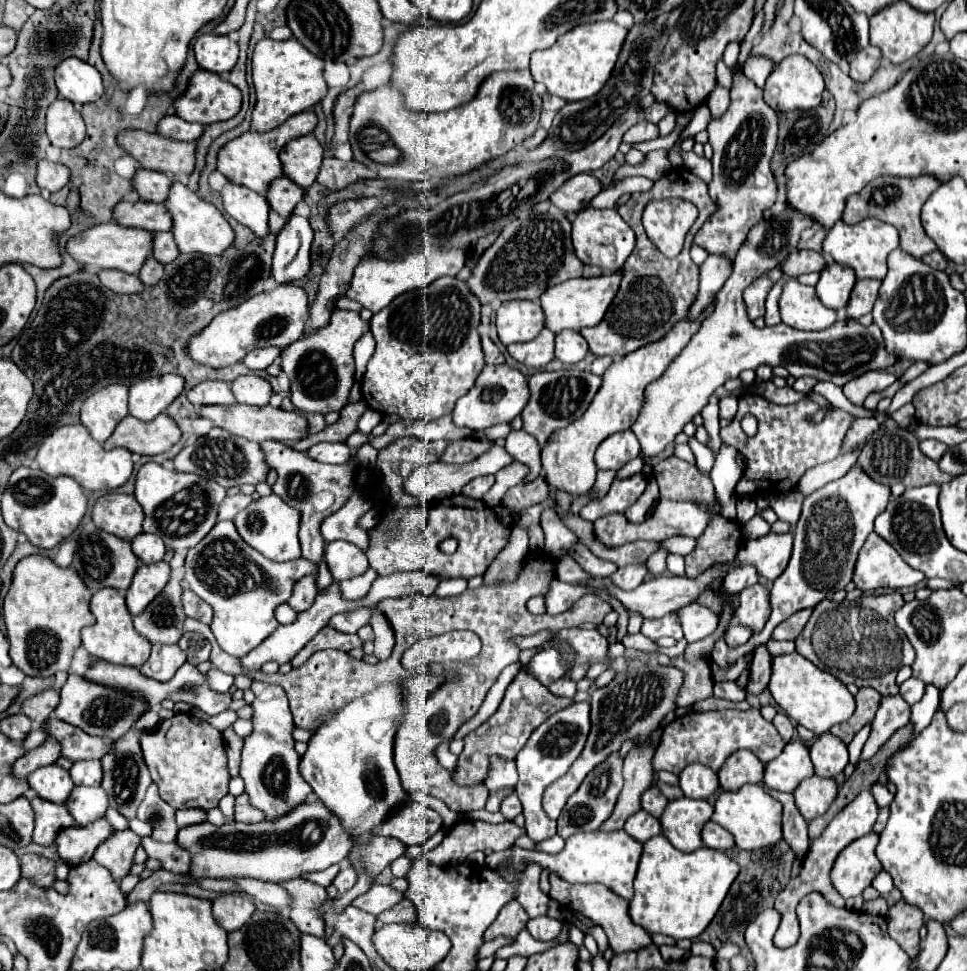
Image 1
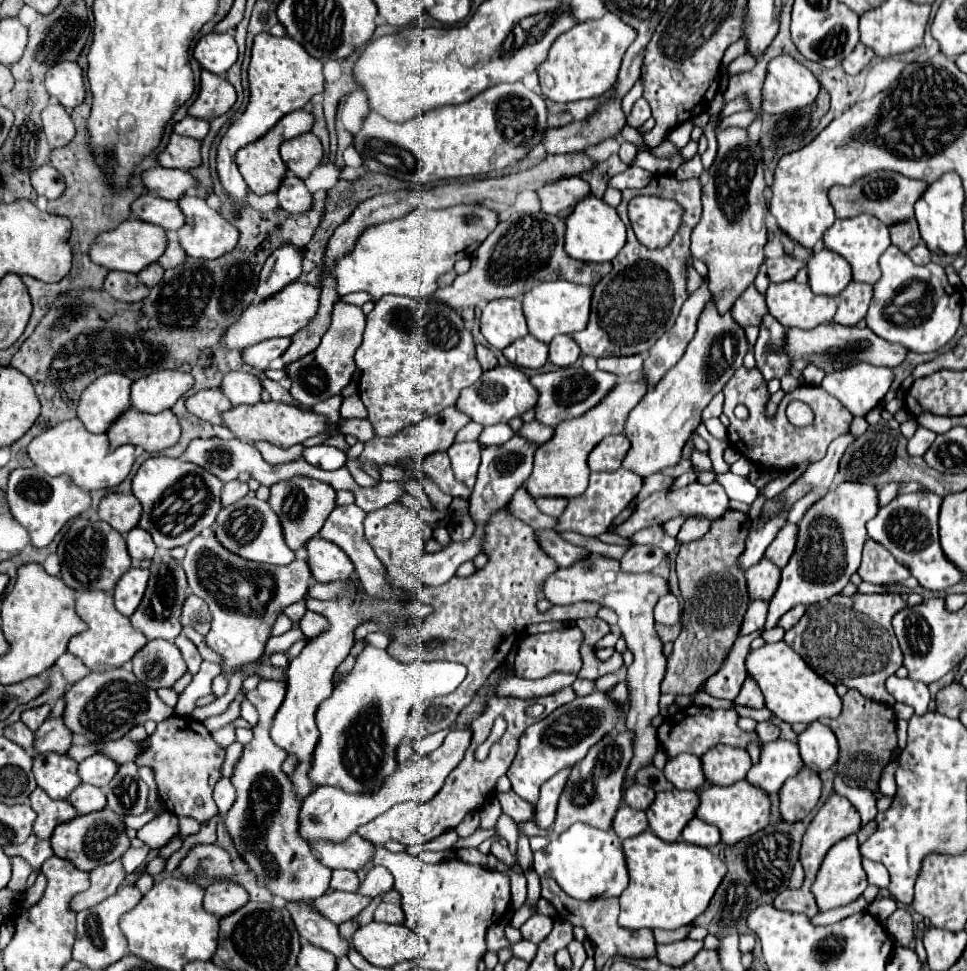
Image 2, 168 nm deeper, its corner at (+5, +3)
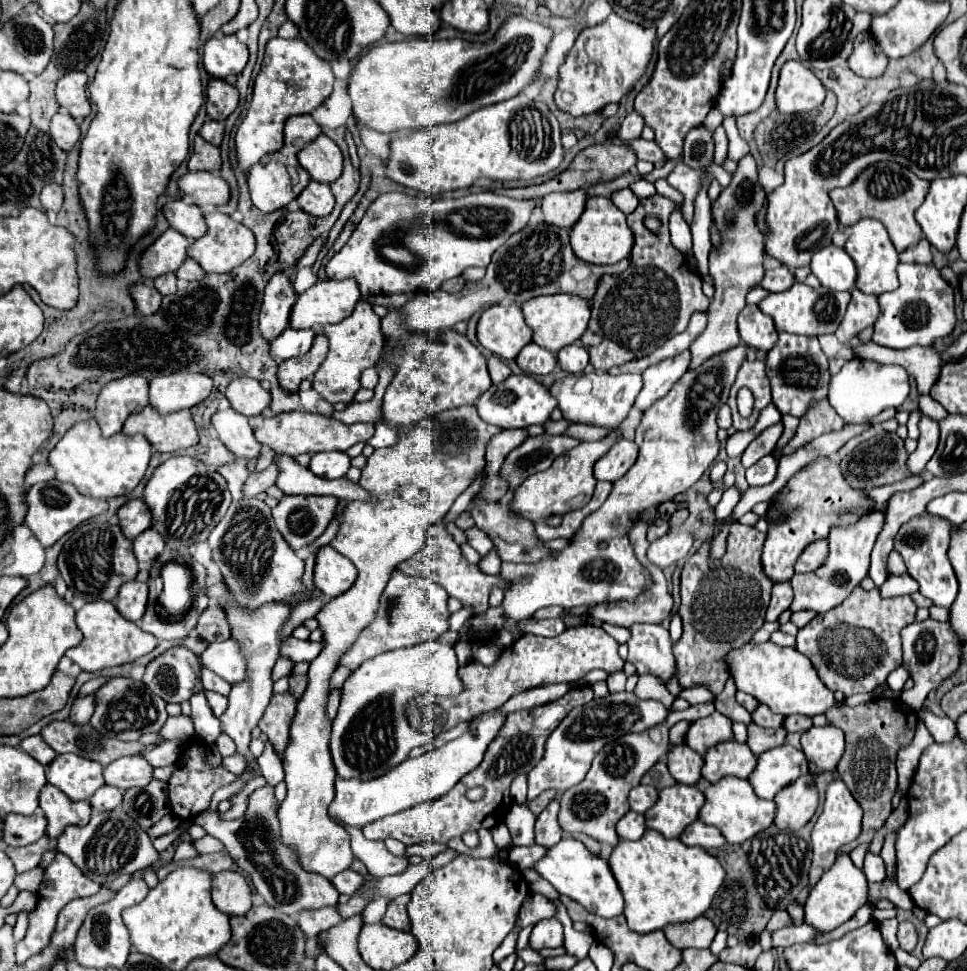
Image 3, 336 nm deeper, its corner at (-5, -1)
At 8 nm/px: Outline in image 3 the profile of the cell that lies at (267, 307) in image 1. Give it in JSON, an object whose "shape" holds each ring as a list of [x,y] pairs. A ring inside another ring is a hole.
{"shape":[[[356,279],[316,281],[316,285],[298,295],[292,307],[290,327],[322,329],[324,325],[340,323],[352,315],[360,299],[362,295]]]}

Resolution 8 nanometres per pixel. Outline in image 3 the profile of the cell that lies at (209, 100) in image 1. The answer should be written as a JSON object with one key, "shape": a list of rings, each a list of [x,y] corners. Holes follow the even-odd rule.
{"shape":[[[210,79],[206,87],[206,111],[212,119],[224,121],[238,107],[238,89],[224,79]]]}

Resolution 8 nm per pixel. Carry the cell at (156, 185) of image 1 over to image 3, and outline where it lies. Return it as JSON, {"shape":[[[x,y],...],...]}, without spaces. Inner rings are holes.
{"shape":[[[190,171],[178,183],[180,183],[180,189],[186,193],[186,199],[196,203],[198,207],[226,205],[230,199],[228,183],[222,179],[220,173]]]}

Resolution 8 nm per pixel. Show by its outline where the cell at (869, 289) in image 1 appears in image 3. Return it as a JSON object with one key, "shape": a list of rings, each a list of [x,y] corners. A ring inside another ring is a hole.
{"shape":[[[854,289],[852,291],[852,301],[848,305],[848,311],[846,311],[846,317],[836,331],[838,341],[846,343],[852,337],[856,337],[860,331],[870,327],[876,321],[878,311],[880,311],[880,307],[878,307],[878,297],[876,295],[866,295],[862,291]]]}

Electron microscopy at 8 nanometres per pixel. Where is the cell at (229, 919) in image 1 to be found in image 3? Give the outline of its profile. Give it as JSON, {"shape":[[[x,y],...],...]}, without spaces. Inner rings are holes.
{"shape":[[[220,871],[212,875],[212,901],[228,915],[244,915],[250,911],[250,885],[238,871]]]}

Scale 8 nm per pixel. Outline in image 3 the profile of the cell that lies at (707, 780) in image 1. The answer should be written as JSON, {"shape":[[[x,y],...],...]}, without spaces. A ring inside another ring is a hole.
{"shape":[[[686,743],[682,745],[674,745],[668,751],[668,759],[666,759],[668,771],[670,775],[682,783],[682,785],[696,785],[700,779],[700,771],[704,765],[704,759],[690,747],[686,747]]]}

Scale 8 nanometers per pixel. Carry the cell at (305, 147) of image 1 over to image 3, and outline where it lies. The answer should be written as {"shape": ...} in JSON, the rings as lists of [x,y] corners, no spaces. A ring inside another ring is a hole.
{"shape":[[[320,135],[314,141],[310,141],[298,153],[298,161],[314,181],[334,183],[342,175],[342,151],[326,135]]]}

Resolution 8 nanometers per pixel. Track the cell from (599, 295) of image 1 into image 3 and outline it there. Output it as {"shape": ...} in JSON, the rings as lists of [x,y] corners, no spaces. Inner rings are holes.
{"shape":[[[548,295],[548,297],[534,297],[522,305],[524,321],[532,329],[532,341],[540,347],[558,353],[562,347],[578,341],[588,327],[590,319],[590,305],[576,295]]]}

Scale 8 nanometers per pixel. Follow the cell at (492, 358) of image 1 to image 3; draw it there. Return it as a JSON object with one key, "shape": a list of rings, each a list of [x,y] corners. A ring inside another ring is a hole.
{"shape":[[[488,357],[488,371],[490,371],[490,377],[492,377],[492,383],[494,385],[498,385],[498,383],[502,383],[512,371],[508,369],[508,365],[500,359],[500,357]]]}

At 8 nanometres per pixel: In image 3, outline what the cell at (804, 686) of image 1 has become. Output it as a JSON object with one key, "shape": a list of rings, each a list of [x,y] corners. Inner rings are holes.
{"shape":[[[772,641],[764,643],[746,643],[740,649],[732,649],[726,655],[728,673],[732,675],[736,689],[744,691],[770,707],[770,711],[780,715],[820,715],[826,709],[836,705],[834,693],[826,689],[826,685],[818,679],[816,669],[810,659],[798,653],[794,647],[778,647]]]}

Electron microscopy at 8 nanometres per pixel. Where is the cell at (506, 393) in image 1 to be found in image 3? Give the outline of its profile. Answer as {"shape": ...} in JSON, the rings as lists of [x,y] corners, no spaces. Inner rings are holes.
{"shape":[[[510,375],[506,381],[492,385],[478,401],[478,413],[486,423],[492,423],[500,429],[520,429],[530,427],[538,423],[546,423],[550,419],[550,413],[556,409],[556,399],[550,395],[550,391],[538,383],[530,375]]]}

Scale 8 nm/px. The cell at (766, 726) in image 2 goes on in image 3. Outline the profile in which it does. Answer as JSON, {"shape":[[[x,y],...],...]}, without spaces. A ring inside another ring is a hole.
{"shape":[[[748,723],[748,739],[746,745],[750,747],[750,751],[758,757],[760,753],[774,749],[778,745],[782,745],[786,739],[786,731],[784,729],[762,729],[756,723]]]}

